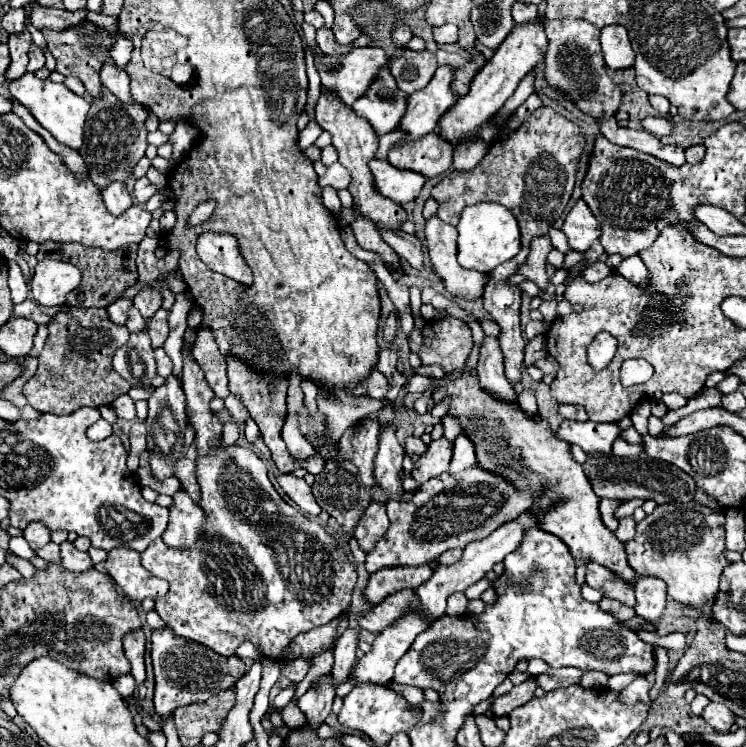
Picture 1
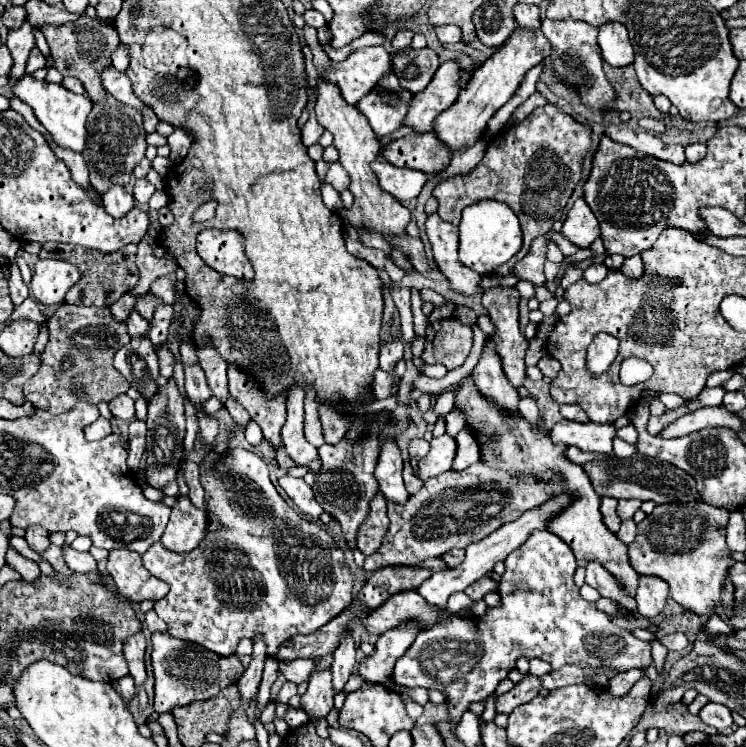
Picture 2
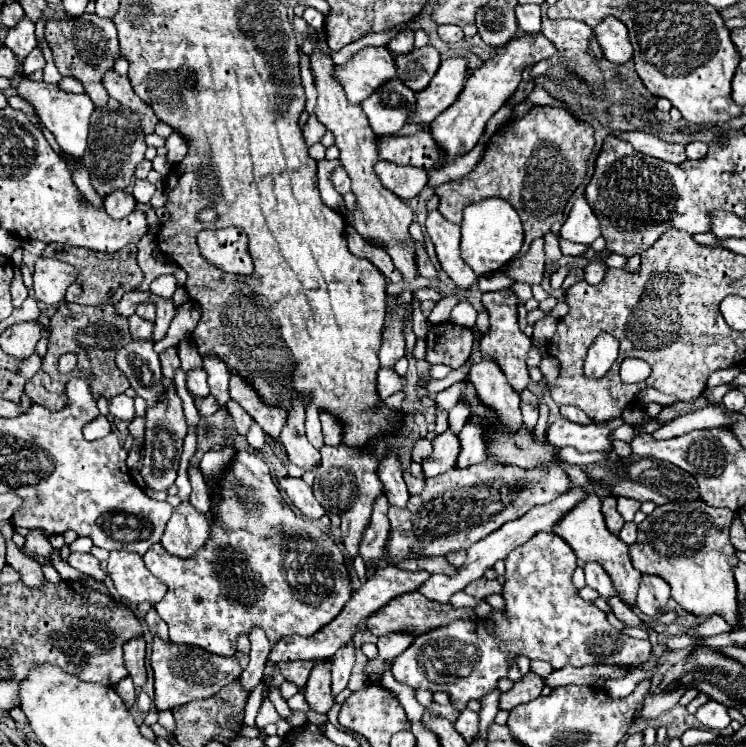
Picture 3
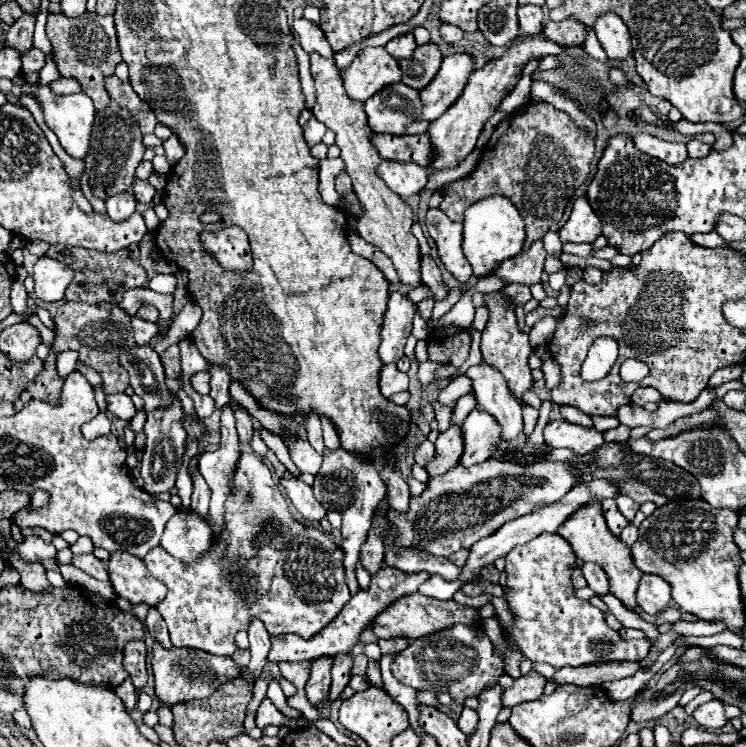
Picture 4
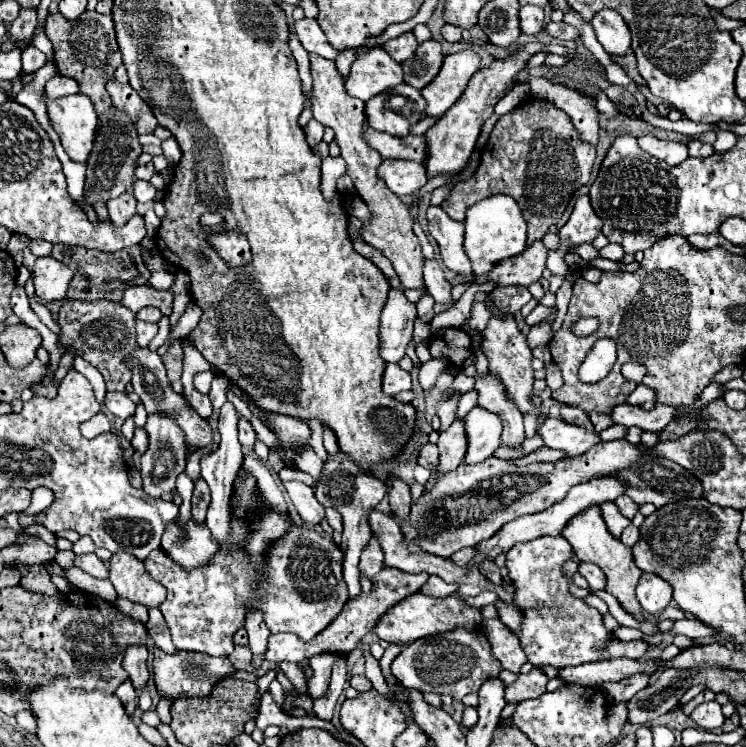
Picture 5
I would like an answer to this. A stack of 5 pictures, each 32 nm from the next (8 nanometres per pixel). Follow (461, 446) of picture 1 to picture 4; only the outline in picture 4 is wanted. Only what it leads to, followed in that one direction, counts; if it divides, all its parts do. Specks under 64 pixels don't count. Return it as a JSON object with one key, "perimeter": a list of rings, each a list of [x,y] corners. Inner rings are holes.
{"perimeter":[[[472,410],[464,426],[464,452],[460,456],[462,466],[472,466],[488,460],[500,444],[500,424],[488,412]]]}

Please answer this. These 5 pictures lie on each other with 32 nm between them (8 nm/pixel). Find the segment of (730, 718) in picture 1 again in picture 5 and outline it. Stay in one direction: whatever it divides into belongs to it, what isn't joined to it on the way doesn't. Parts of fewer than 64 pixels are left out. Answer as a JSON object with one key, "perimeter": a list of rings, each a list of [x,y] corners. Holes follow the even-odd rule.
{"perimeter":[[[716,700],[700,704],[690,716],[692,716],[692,720],[694,720],[700,728],[704,728],[704,730],[716,730],[716,728],[720,728],[720,726],[724,724],[724,720],[726,720],[724,714],[722,714],[722,706],[720,706]]]}

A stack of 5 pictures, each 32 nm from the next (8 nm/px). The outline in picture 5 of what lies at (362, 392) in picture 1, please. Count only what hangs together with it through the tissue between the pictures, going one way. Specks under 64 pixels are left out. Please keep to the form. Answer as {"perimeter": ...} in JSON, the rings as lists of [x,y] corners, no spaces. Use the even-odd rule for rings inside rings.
{"perimeter":[[[386,364],[382,374],[382,392],[386,396],[394,396],[402,390],[410,390],[410,374],[404,372],[398,364]]]}

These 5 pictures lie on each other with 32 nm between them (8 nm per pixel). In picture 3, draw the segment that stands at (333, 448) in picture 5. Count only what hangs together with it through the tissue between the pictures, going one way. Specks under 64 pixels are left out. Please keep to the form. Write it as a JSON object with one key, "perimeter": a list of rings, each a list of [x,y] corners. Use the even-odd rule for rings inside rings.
{"perimeter":[[[320,410],[320,422],[322,422],[322,434],[324,434],[324,442],[328,446],[334,446],[338,442],[342,442],[342,422],[332,416],[326,410]]]}

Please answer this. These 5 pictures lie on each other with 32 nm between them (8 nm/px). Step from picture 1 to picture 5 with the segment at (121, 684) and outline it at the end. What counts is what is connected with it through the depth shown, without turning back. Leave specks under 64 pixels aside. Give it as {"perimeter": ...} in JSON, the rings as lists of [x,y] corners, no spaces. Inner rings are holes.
{"perimeter":[[[126,680],[124,684],[120,684],[120,688],[116,690],[116,696],[122,700],[122,704],[124,704],[124,708],[126,708],[128,714],[132,714],[136,710],[136,706],[138,706],[138,692],[132,688],[130,680]]]}

